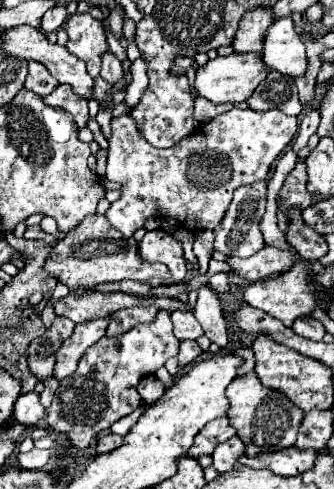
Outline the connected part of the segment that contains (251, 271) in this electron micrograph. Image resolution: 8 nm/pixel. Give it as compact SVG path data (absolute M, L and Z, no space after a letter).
M272 246L262 248L250 258L230 258L228 264L236 270L238 278L244 278L248 282L264 280L274 274L284 274L288 272L298 258L292 258L290 250L276 250Z

